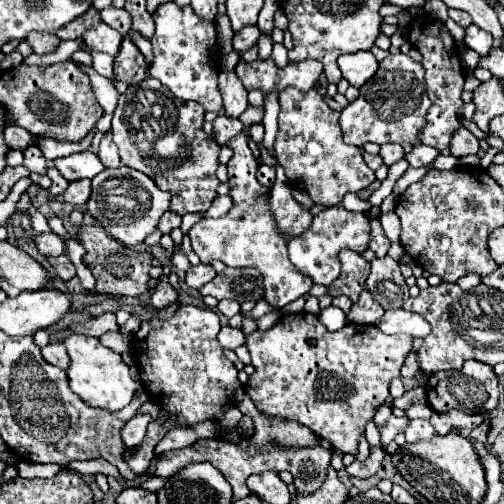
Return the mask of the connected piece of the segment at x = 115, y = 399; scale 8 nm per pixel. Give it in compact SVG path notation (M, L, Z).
M70 333L62 343L70 355L70 367L66 371L70 379L70 389L80 395L88 405L118 411L132 401L132 395L140 387L140 383L130 377L128 365L124 363L120 353L104 347L98 337L80 333Z

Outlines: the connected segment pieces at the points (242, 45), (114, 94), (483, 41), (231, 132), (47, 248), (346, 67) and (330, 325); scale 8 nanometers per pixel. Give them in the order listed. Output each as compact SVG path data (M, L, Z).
M248 25L248 27L244 27L244 29L240 29L240 31L234 33L232 45L234 45L234 49L238 53L244 53L248 47L252 47L258 41L258 37L260 37L258 25Z
M90 67L90 69L86 69L86 73L90 73L92 87L94 87L94 89L98 89L98 91L94 91L94 93L96 93L98 103L102 105L102 109L104 109L108 115L112 115L112 111L116 109L116 103L118 103L118 95L120 95L120 93L116 91L116 87L112 85L112 81L110 81L110 79L100 77L92 67Z
M472 23L470 27L466 27L464 43L466 43L470 49L474 49L478 55L488 55L494 39L492 39L492 35L488 35L488 31L484 31L484 29L480 29L478 25Z
M218 115L214 119L214 133L212 133L212 137L220 145L226 145L230 139L240 135L242 131L244 131L244 123L240 119L228 119L226 115Z
M24 213L24 217L22 217L22 227L26 229L26 233L32 235L32 239L36 241L36 245L38 245L38 249L40 249L42 255L56 257L56 255L64 253L64 241L62 241L62 237L58 237L56 233L36 233L30 227L30 215L28 213Z
M356 51L348 55L340 55L338 65L344 79L348 79L350 85L354 87L362 87L378 71L378 61L370 51Z
M334 305L320 311L320 321L326 325L328 331L338 331L346 325L346 313Z

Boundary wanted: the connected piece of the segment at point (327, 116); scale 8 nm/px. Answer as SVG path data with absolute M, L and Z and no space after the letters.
M294 87L280 93L280 129L274 143L276 159L284 167L290 185L306 191L314 205L322 207L338 205L348 191L364 191L376 179L376 173L364 163L360 149L342 141L338 119L340 111L330 109L316 89L308 95L300 95Z

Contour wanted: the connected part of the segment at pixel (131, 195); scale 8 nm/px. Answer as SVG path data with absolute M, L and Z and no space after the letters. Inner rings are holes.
M120 165L116 169L104 169L92 179L92 195L86 203L86 213L100 223L116 241L126 245L142 243L158 225L158 219L170 205L170 195L160 191L148 175Z

